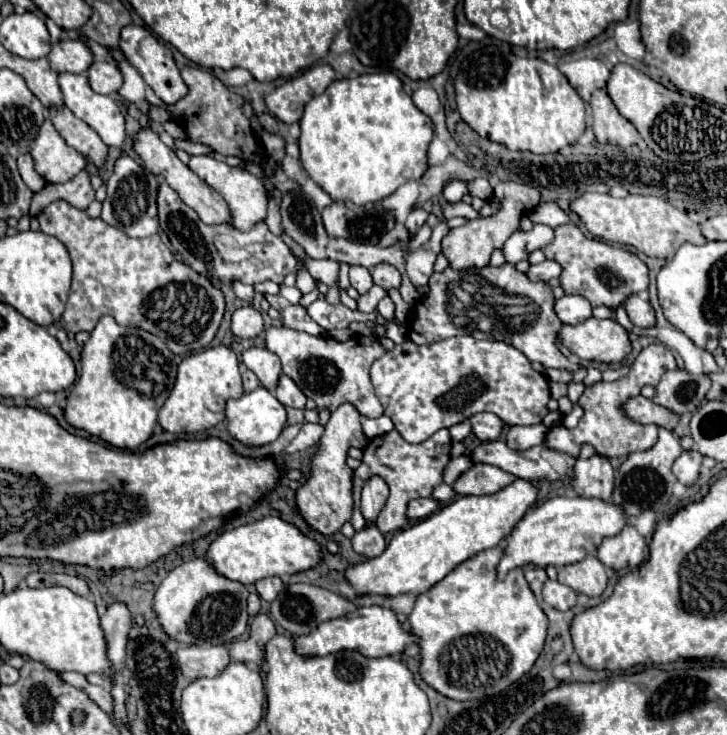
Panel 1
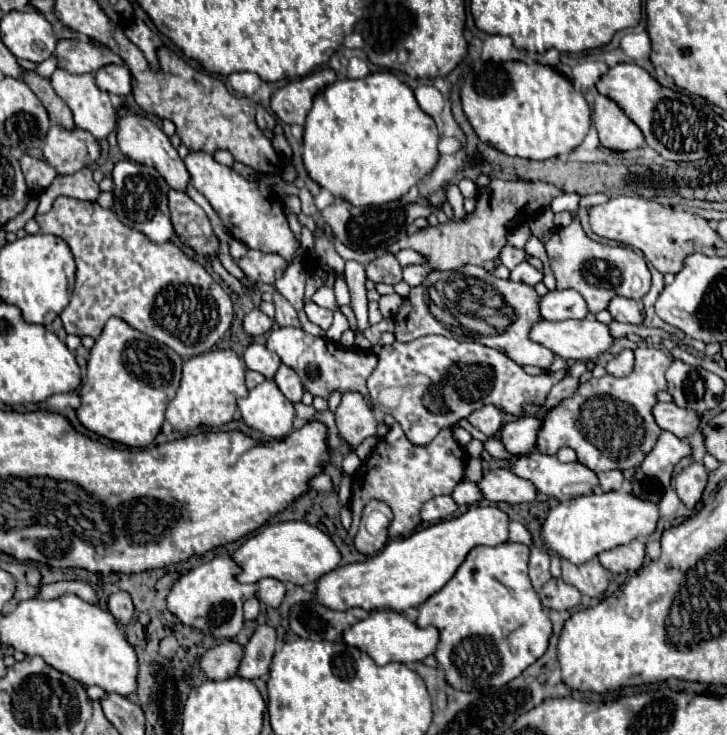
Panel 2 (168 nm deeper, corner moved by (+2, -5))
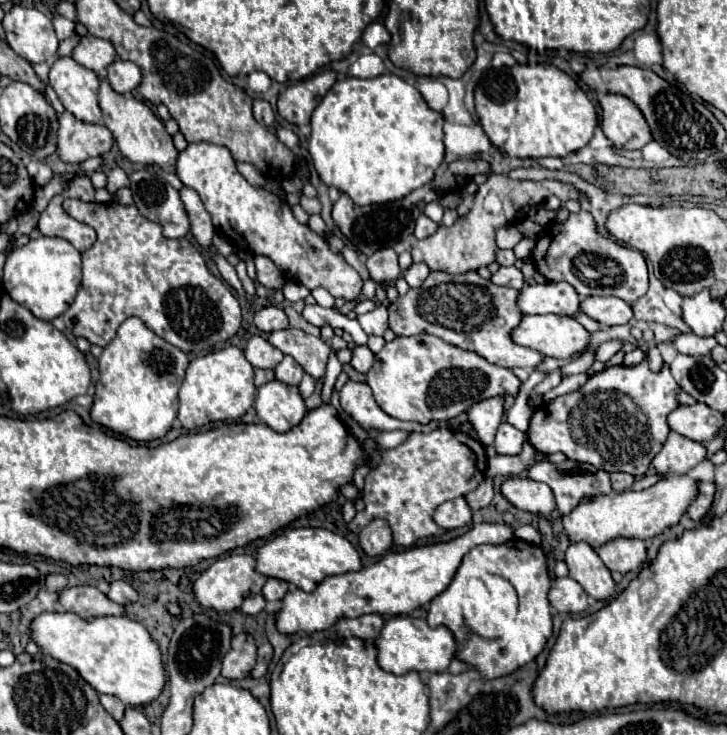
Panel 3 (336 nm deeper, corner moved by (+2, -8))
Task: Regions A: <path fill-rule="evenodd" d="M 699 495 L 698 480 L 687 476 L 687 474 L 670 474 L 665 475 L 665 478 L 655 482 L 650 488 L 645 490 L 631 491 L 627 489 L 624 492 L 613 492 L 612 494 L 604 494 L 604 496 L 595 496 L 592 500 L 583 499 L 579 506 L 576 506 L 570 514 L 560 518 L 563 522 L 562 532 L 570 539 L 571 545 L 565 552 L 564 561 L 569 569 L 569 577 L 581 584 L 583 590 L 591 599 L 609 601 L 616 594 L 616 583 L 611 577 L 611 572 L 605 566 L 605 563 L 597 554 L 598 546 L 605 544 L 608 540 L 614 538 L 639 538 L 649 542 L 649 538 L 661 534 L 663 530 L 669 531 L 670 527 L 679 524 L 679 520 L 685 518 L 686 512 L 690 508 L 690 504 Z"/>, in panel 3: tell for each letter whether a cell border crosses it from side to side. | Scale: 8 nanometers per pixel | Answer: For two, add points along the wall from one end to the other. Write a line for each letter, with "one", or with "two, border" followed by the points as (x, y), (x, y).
A: two, border (571, 543), (583, 540), (595, 549)

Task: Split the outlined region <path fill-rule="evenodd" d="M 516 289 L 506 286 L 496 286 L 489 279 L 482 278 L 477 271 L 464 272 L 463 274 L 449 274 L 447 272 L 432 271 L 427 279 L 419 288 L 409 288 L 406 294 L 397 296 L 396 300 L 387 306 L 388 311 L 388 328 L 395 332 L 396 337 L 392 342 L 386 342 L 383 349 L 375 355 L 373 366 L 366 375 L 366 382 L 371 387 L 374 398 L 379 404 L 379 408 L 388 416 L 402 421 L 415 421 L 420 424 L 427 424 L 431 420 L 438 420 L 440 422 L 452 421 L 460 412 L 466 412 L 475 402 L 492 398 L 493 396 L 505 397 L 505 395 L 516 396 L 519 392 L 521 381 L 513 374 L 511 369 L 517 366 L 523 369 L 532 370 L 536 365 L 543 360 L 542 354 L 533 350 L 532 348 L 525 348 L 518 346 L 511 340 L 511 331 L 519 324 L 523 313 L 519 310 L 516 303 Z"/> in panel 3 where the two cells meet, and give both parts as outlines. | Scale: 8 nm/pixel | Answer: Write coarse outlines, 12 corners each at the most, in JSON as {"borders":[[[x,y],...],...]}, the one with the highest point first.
{"borders":[[[432,271],[387,306],[396,336],[430,334],[502,368],[543,360],[511,331],[516,289]],[[430,334],[396,336],[366,375],[396,420],[451,422],[516,396],[510,368]]]}

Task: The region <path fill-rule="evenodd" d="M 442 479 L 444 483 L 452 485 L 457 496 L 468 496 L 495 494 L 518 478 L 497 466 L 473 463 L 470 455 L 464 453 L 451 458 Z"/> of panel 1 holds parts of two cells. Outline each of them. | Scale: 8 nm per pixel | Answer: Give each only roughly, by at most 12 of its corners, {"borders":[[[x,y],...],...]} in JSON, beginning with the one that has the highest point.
{"borders":[[[464,453],[452,457],[442,479],[452,485],[473,466]],[[474,463],[452,484],[456,495],[489,495],[517,480]]]}

